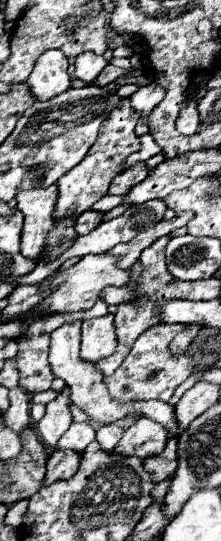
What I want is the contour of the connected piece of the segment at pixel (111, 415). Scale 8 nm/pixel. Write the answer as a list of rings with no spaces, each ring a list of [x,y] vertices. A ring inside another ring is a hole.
[[[81,321],[71,324],[63,324],[51,334],[51,348],[49,348],[49,362],[51,362],[51,370],[57,378],[65,380],[65,384],[71,388],[71,400],[75,406],[79,406],[91,420],[95,420],[97,424],[105,426],[117,420],[123,420],[125,416],[139,412],[141,416],[149,416],[151,420],[163,424],[165,428],[169,428],[173,434],[177,432],[177,424],[175,424],[175,414],[173,414],[173,406],[161,400],[139,400],[139,402],[119,402],[113,400],[111,394],[107,392],[107,386],[103,382],[103,374],[101,370],[97,370],[95,364],[83,360],[79,356],[79,346],[81,346]]]

